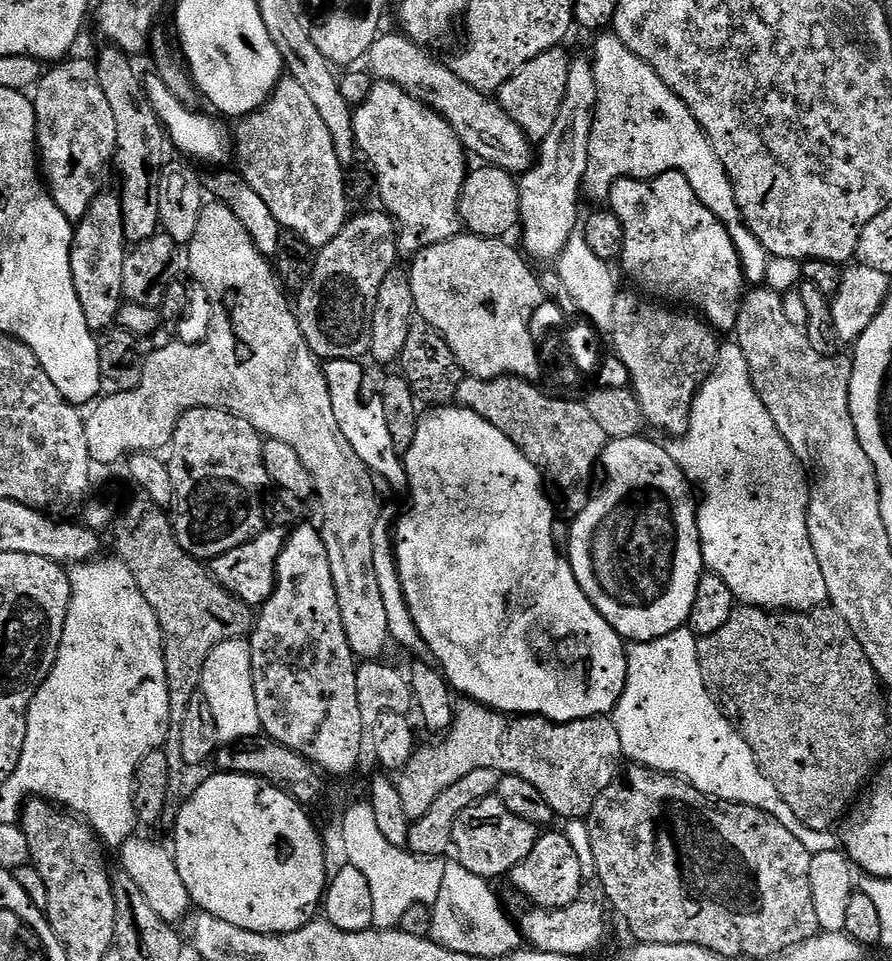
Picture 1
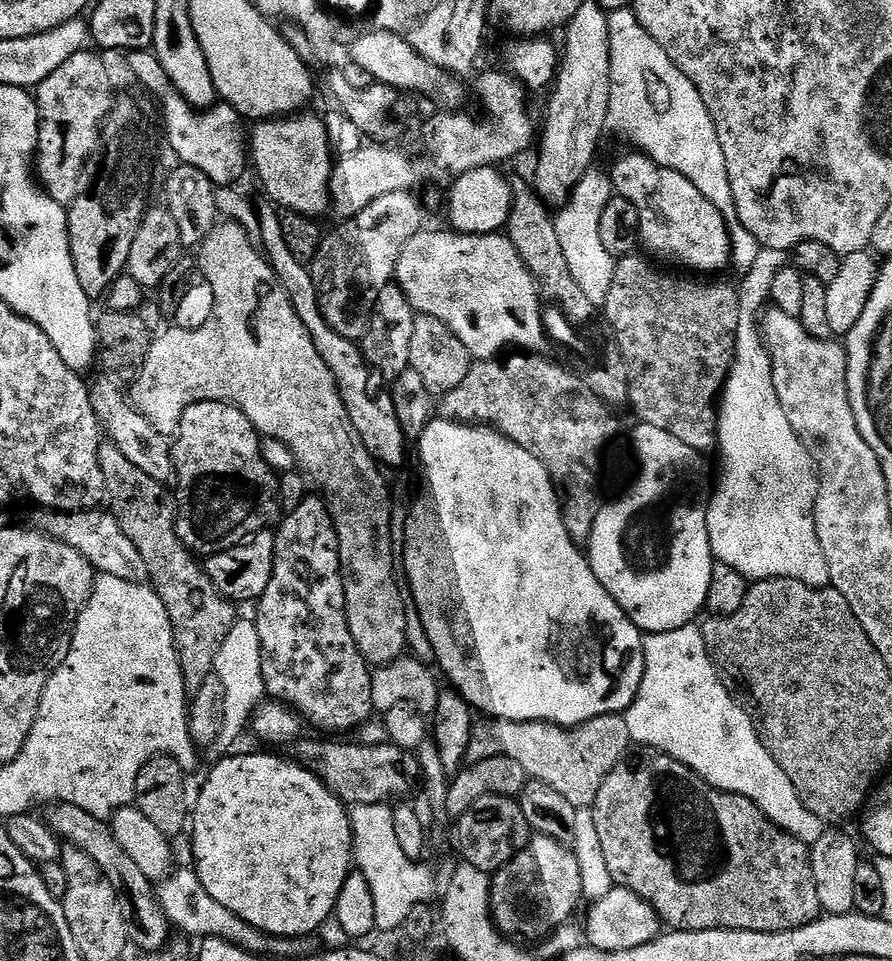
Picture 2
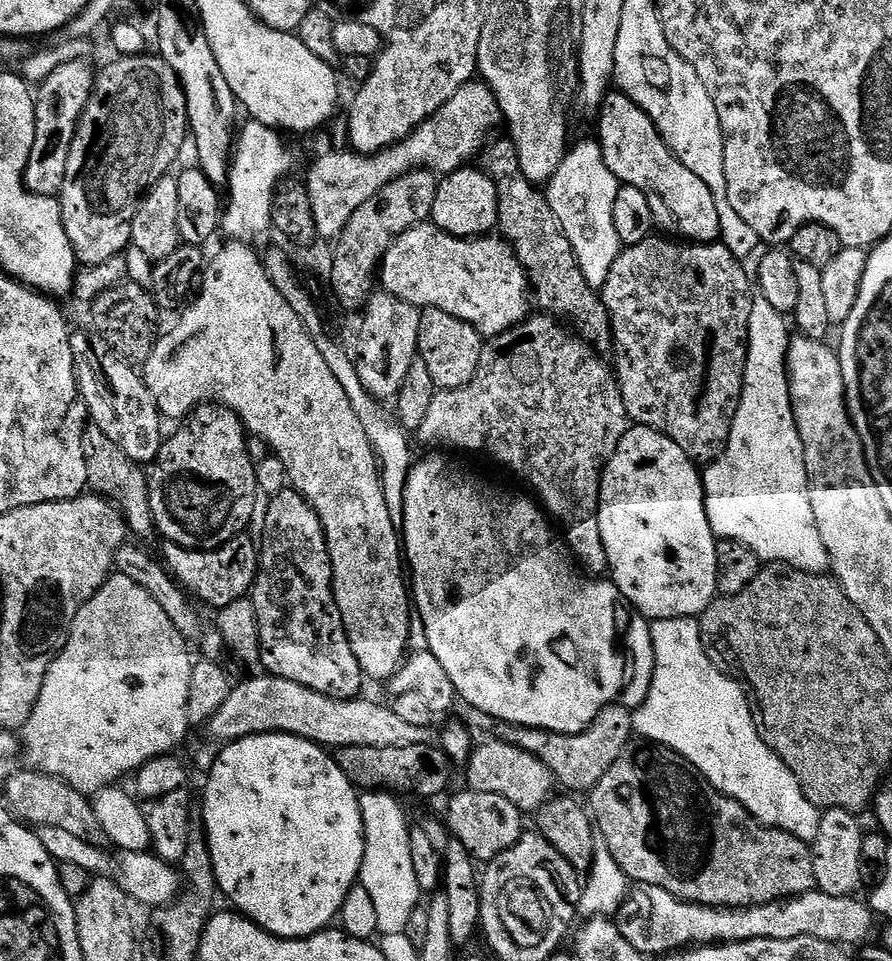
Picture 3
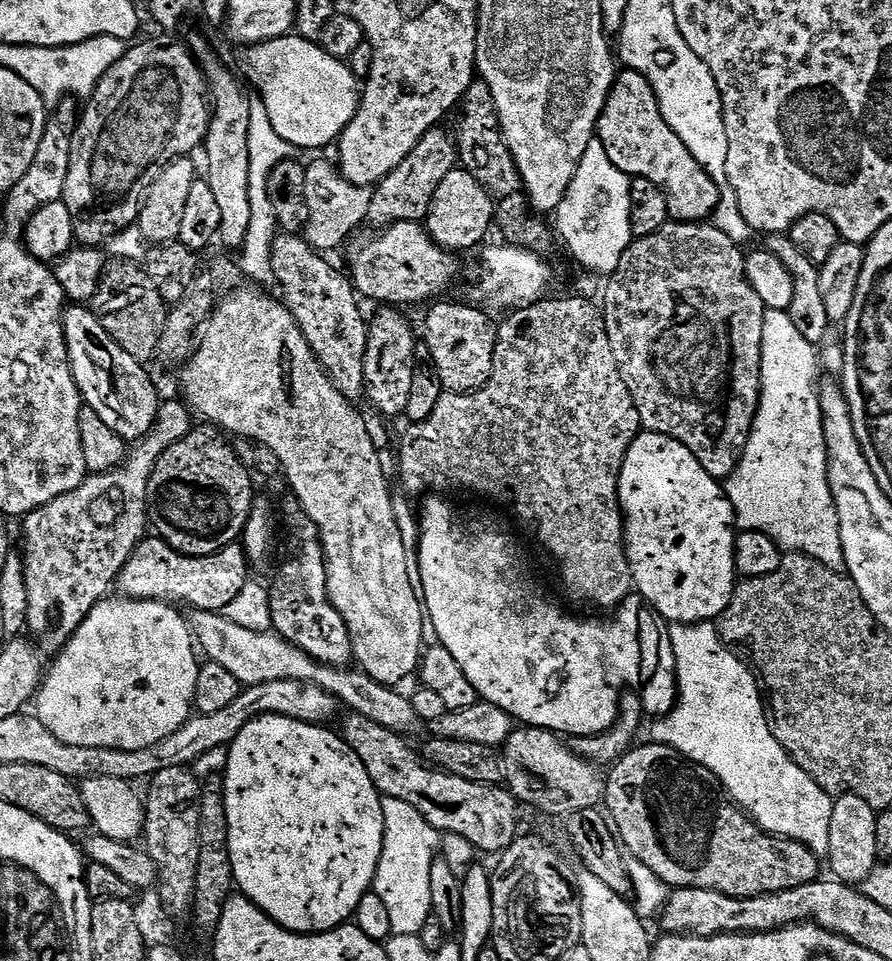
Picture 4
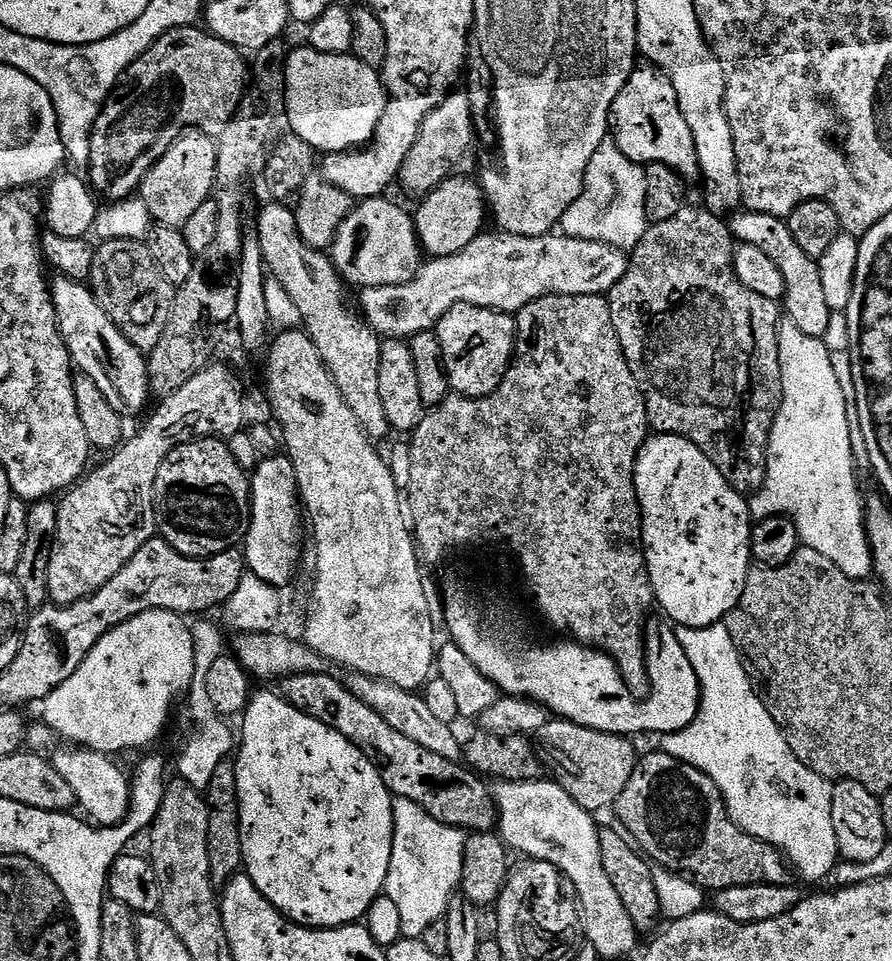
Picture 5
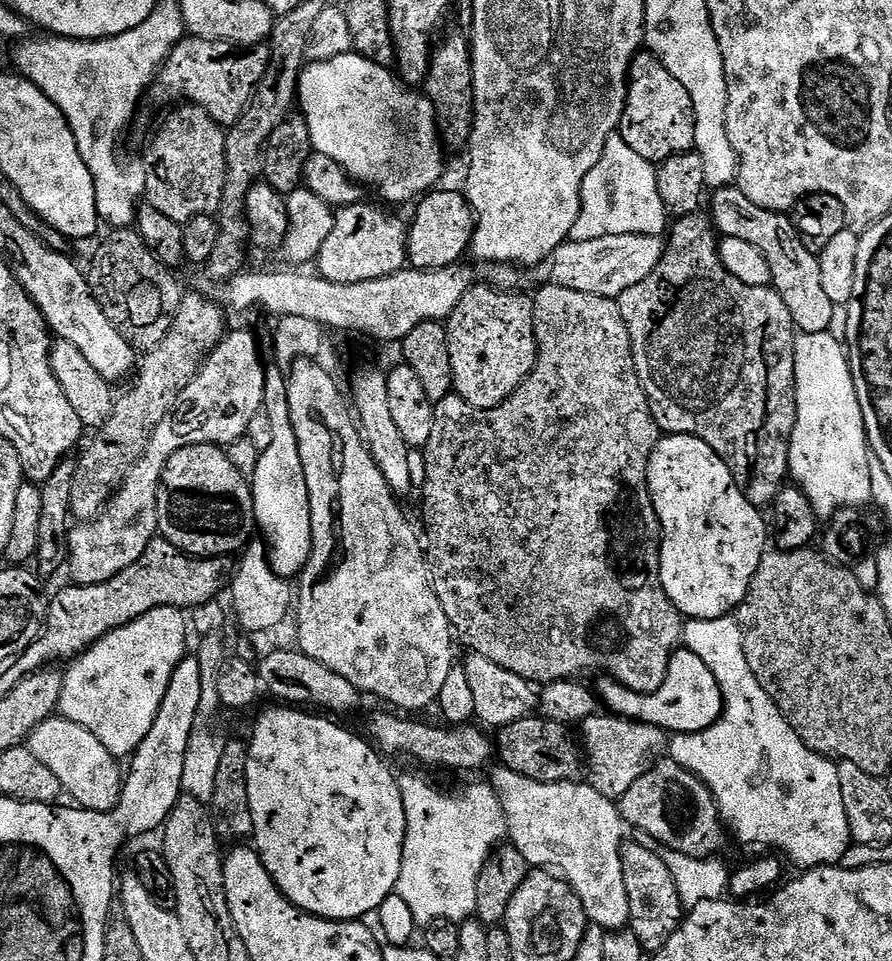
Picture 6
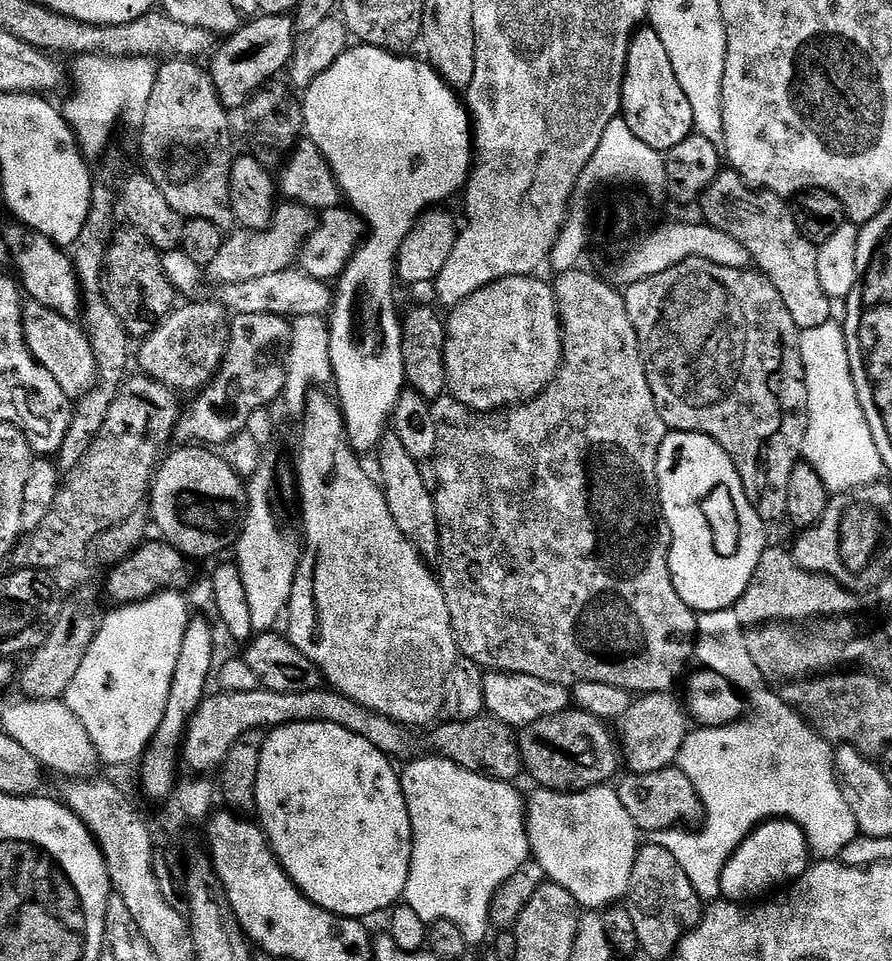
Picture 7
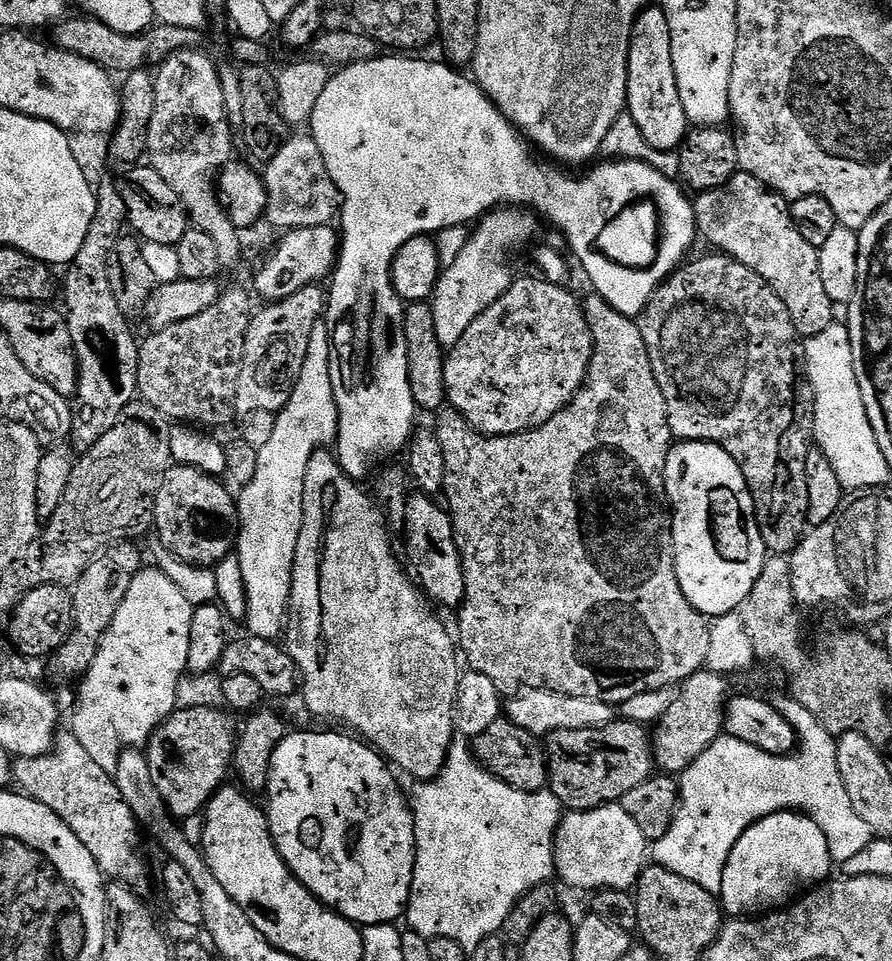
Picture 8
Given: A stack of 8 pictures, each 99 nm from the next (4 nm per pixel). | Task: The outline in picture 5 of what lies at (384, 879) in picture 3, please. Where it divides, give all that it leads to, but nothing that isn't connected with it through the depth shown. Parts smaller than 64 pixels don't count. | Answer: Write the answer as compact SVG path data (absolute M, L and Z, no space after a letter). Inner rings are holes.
M393 799L394 846L390 854L390 870L384 883L384 892L398 906L398 915L402 918L401 937L420 938L431 924L438 925L445 919L445 913L454 897L454 890L461 887L463 878L463 858L465 833L459 828L435 820L420 804L409 800Z

